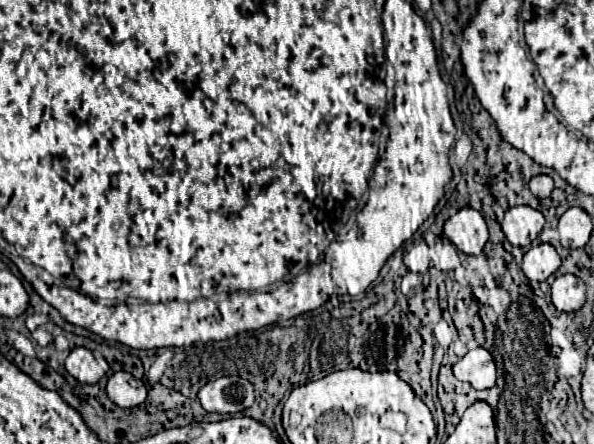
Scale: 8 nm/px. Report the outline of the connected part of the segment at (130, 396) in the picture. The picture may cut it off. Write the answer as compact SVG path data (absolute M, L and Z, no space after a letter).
M113 372L107 380L107 396L121 408L133 408L145 402L147 388L129 372Z

